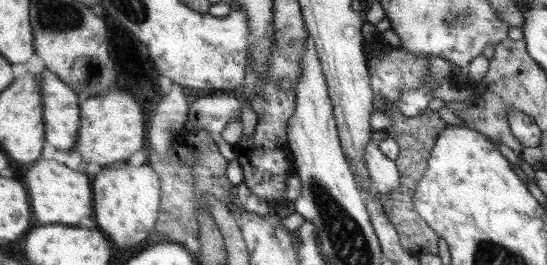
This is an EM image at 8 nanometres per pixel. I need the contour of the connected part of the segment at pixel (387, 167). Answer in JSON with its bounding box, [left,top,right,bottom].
[366,140,400,195]

